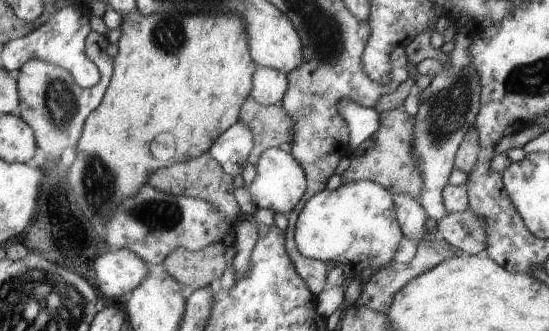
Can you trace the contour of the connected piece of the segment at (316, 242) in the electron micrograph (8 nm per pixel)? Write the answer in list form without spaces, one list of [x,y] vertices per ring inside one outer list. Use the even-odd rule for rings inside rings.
[[[373,180],[352,181],[341,184],[336,189],[325,188],[315,194],[298,214],[294,227],[294,240],[297,249],[310,260],[333,261],[345,265],[347,281],[359,280],[365,268],[375,271],[391,265],[401,241],[405,238],[397,219],[393,192]]]

